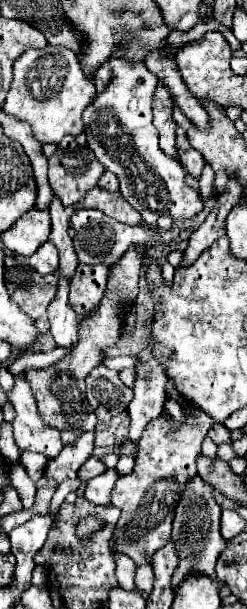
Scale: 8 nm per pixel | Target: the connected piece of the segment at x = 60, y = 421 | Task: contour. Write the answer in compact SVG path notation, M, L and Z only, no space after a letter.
M134 244L112 266L108 286L104 290L104 296L102 296L98 308L88 312L88 316L84 316L78 322L78 342L72 344L70 354L46 370L36 370L36 368L26 370L26 378L32 386L32 394L36 398L42 420L48 426L54 426L60 430L64 444L74 442L82 432L94 430L94 426L96 426L96 416L92 412L92 406L86 400L84 378L92 368L102 364L104 350L114 346L120 340L120 336L124 334L124 316L128 314L128 308L136 302L136 296L138 296L138 278L140 278L140 266L142 266L144 252L146 250L142 244Z

